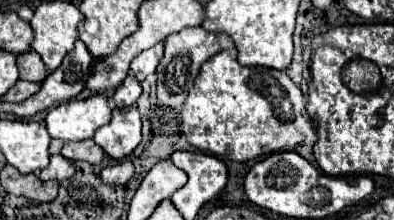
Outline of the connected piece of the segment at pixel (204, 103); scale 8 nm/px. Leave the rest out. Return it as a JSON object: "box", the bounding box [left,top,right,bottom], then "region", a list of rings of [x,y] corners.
{"box":[182,47,316,163],"region":[[[234,47],[216,53],[202,65],[194,89],[182,105],[182,131],[194,149],[240,163],[274,151],[292,151],[316,135],[306,113],[306,99],[286,71],[244,67],[236,61]]]}

